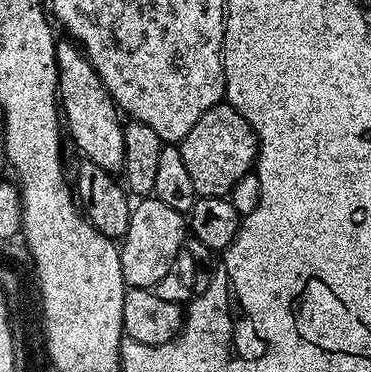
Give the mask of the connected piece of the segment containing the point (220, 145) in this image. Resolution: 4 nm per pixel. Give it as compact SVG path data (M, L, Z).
M230 104L214 105L196 122L196 127L188 131L188 135L180 143L184 155L184 167L188 167L188 176L192 179L192 187L196 187L199 197L225 197L244 179L246 173L255 168L258 160L258 136L254 134L254 128L240 115L238 109L233 109Z

